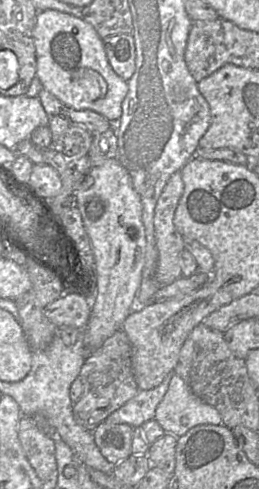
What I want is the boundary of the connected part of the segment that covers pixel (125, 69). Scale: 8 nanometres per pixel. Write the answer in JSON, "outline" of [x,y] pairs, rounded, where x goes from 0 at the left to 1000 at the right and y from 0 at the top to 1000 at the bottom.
{"outline":[[[452,70],[398,78],[421,131],[471,162],[494,166],[525,137],[525,100],[510,70]]]}

